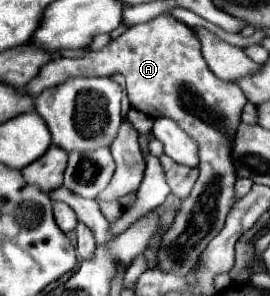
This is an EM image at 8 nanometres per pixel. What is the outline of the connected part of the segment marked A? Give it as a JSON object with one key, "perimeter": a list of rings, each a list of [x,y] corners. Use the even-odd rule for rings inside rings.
{"perimeter":[[[156,16],[150,22],[152,24],[144,22],[128,28],[104,48],[90,50],[82,58],[58,58],[48,62],[42,66],[38,76],[34,76],[34,80],[30,80],[30,84],[18,92],[36,98],[44,88],[62,84],[72,76],[124,74],[132,108],[152,118],[170,116],[184,132],[194,136],[200,146],[200,176],[190,196],[182,200],[182,208],[174,224],[162,236],[162,246],[158,252],[158,264],[162,264],[164,270],[186,274],[196,264],[196,258],[208,246],[212,236],[220,232],[226,214],[234,204],[236,176],[230,160],[230,146],[236,126],[240,124],[240,112],[248,100],[234,82],[220,80],[210,72],[192,28],[176,22],[170,16]]]}

